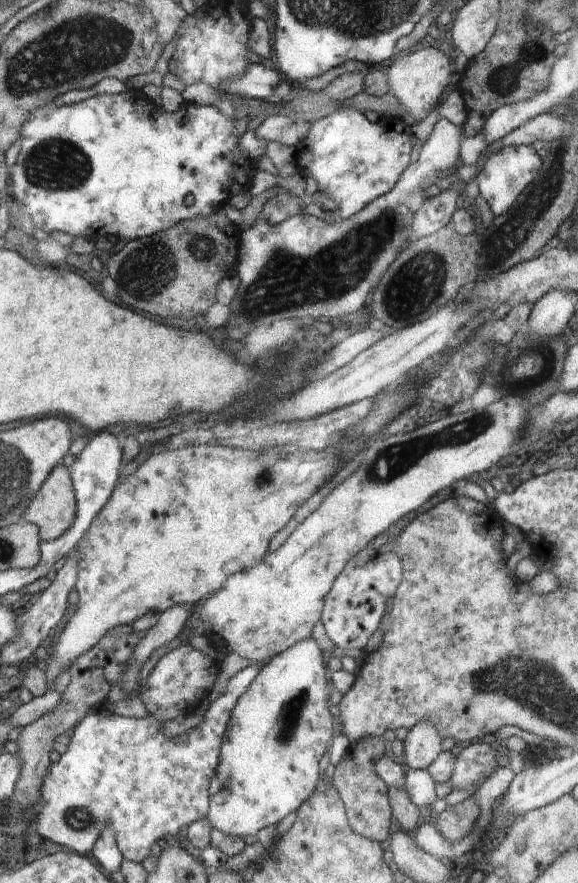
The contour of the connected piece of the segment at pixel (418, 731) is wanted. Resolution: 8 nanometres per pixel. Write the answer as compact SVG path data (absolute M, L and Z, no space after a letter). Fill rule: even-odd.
M422 722L420 725L414 726L408 732L407 738L404 740L404 756L406 759L403 765L408 769L423 770L428 769L428 766L441 754L442 738L435 730L435 727L428 722Z

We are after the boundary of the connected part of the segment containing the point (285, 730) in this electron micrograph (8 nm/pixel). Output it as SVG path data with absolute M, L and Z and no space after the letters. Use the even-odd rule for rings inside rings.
M310 636L306 641L297 643L292 649L278 654L268 663L263 664L247 690L238 698L234 709L231 711L228 728L226 728L226 733L222 738L220 761L209 785L209 810L206 818L213 830L221 831L230 837L236 836L242 839L245 836L257 836L260 830L264 830L272 824L277 824L289 813L297 811L305 801L311 798L322 777L326 749L330 748L333 738L337 735L336 722L329 711L328 705L328 686L326 686L327 656Z

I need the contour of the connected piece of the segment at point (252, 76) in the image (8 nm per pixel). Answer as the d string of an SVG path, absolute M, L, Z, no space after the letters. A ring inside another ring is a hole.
M251 63L244 75L223 83L220 88L248 99L271 100L275 88L283 79L276 69L265 68L261 63Z

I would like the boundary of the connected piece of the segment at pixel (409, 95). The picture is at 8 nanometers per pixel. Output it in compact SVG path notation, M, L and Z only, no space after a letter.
M429 47L410 54L405 52L384 66L391 91L407 107L408 113L411 113L417 122L425 119L440 104L449 85L449 78L453 76L451 62L442 51L441 48Z

